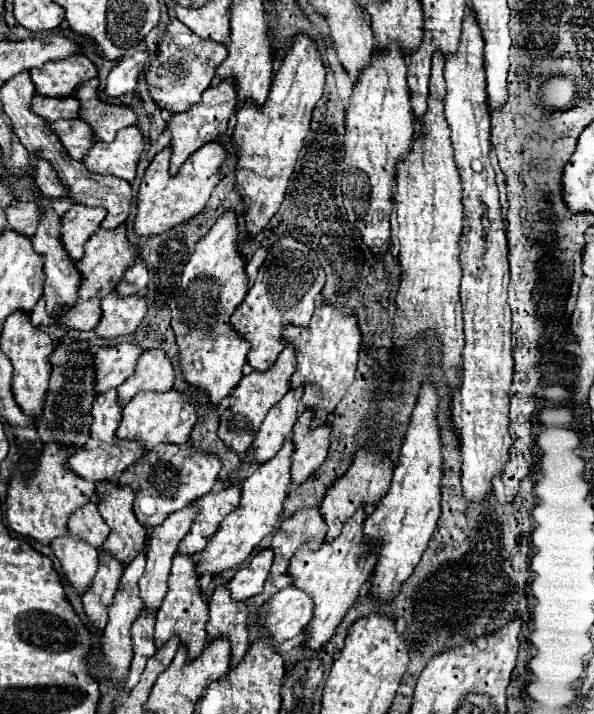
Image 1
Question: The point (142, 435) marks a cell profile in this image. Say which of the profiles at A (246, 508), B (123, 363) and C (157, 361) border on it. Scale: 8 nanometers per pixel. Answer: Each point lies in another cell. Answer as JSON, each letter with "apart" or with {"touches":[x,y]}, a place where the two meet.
{"A":"apart","B":"apart","C":{"touches":[145,391]}}

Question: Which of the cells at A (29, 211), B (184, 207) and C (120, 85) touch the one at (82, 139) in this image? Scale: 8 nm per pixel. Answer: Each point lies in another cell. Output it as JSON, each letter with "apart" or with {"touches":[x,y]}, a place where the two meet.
{"A":"apart","B":"apart","C":"apart"}

